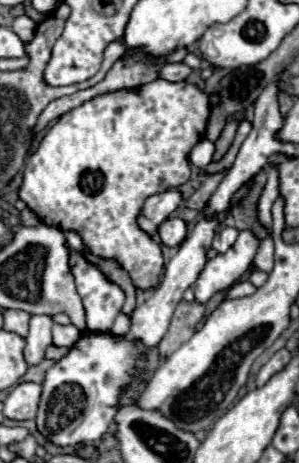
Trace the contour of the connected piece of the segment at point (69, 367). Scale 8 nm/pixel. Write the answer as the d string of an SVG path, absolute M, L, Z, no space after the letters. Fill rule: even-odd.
M84 331L68 355L48 369L36 415L36 427L44 439L58 447L74 447L88 445L108 431L122 391L136 377L134 343L114 339L110 333Z

